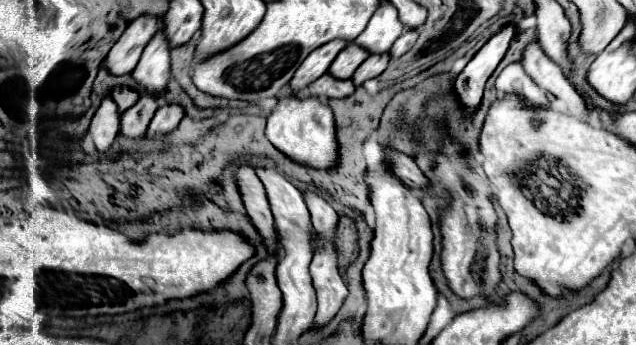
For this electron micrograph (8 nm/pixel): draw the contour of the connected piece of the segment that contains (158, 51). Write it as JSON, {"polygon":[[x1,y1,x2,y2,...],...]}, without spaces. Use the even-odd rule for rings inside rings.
{"polygon":[[162,21,158,23,158,31,154,37,146,43,144,53,138,59,136,69,132,71,132,77,142,83,152,95,166,89,170,75,170,41,164,35]]}

